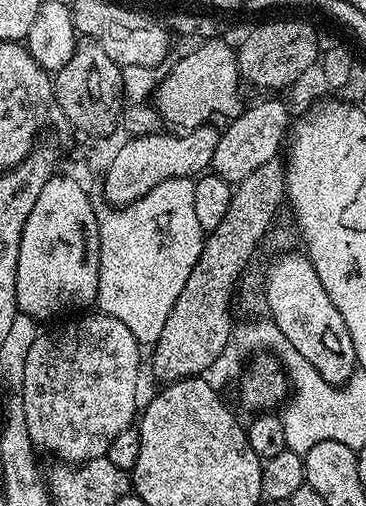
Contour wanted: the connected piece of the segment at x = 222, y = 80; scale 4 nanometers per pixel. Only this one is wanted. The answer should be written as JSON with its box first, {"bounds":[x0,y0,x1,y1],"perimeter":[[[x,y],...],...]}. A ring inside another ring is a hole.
{"bounds":[155,36,243,132],"perimeter":[[[218,36],[195,45],[197,47],[190,54],[183,55],[173,67],[168,67],[165,78],[158,84],[155,91],[155,109],[166,123],[169,121],[173,126],[181,126],[173,128],[188,132],[197,126],[206,125],[213,120],[209,118],[215,117],[216,114],[222,114],[225,120],[232,120],[241,115],[243,101],[241,102],[241,94],[237,91],[237,82],[239,83],[237,50],[233,46],[229,47],[223,39],[224,37]]]}

